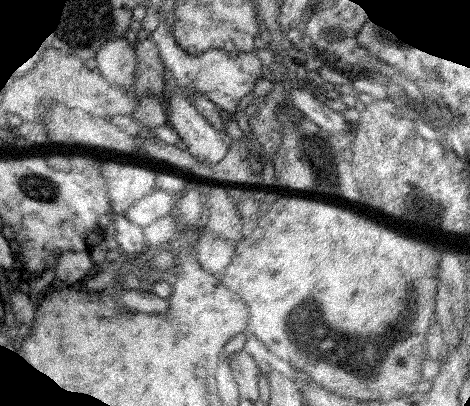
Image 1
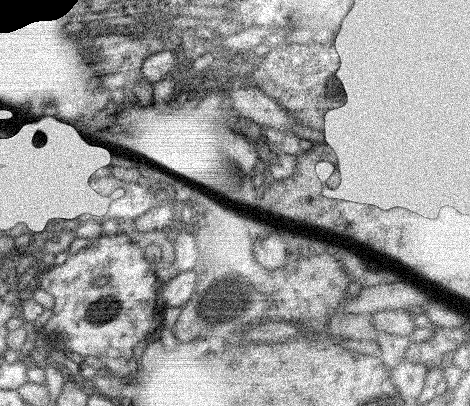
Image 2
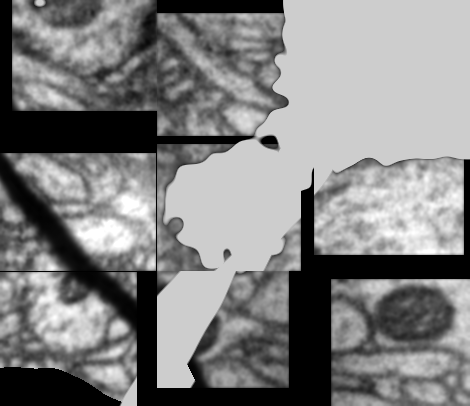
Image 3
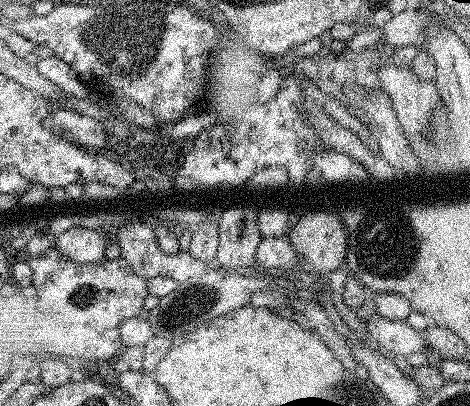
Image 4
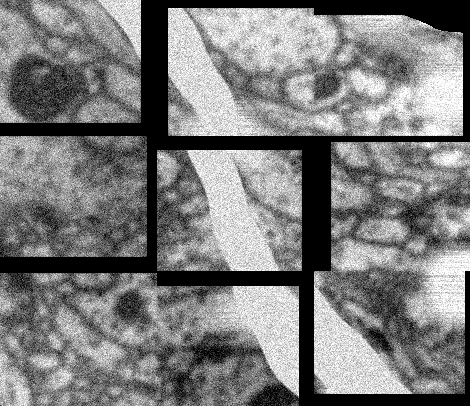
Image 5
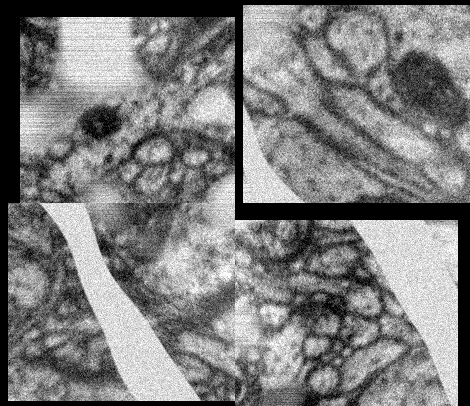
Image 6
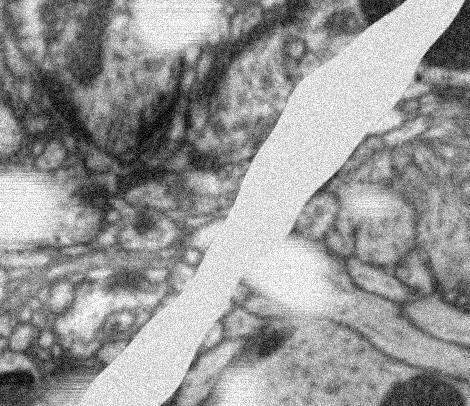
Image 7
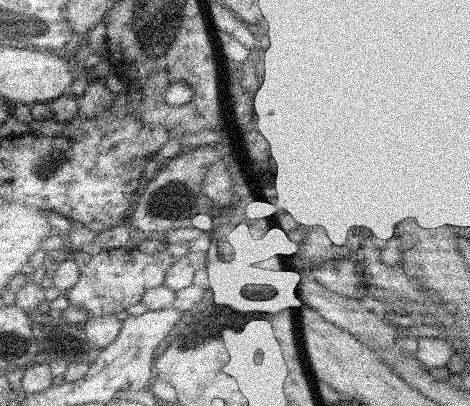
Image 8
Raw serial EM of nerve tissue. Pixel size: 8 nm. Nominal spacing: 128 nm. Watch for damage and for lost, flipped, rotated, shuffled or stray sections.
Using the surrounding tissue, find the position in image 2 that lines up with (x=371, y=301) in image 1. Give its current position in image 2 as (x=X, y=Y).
(x=401, y=226)

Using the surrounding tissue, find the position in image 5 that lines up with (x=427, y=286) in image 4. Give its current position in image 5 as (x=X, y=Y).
(x=18, y=59)

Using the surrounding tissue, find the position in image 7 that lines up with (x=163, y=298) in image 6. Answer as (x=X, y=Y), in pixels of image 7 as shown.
(x=106, y=136)

